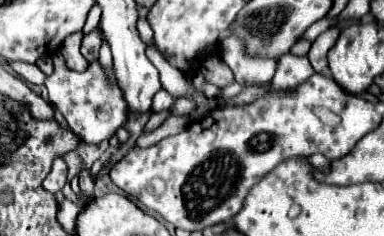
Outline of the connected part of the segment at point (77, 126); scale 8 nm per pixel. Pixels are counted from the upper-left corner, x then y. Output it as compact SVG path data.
M56 51L52 59L54 59L54 73L46 79L44 85L48 89L50 101L64 115L70 129L76 135L80 135L88 145L98 145L100 141L110 139L116 133L116 129L126 121L126 115L128 115L126 103L122 99L122 93L116 81L112 81L108 91L108 81L98 61L90 63L90 67L84 73L76 73L66 65L60 51Z

